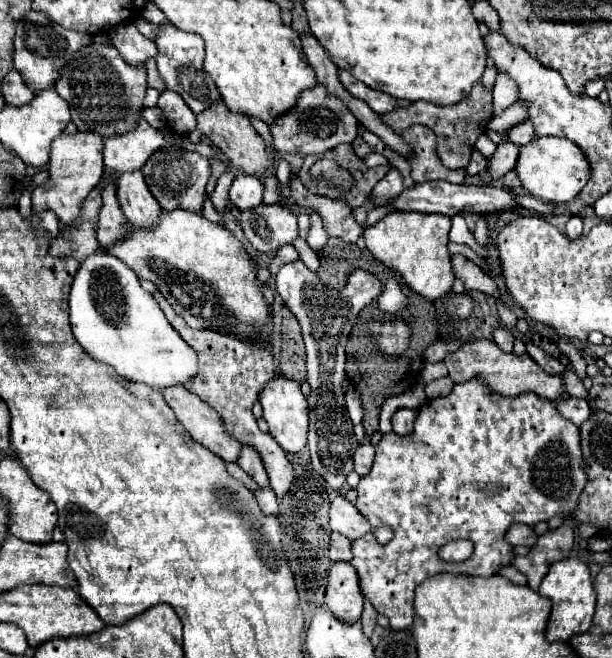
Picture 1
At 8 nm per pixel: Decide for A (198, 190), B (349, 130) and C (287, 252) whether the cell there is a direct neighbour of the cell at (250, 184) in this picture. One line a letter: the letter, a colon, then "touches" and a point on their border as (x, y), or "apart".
A: apart
B: apart
C: apart

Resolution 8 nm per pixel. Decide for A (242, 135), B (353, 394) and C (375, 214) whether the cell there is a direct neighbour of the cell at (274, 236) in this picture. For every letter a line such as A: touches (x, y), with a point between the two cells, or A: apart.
A: touches (272, 204)
B: apart
C: apart

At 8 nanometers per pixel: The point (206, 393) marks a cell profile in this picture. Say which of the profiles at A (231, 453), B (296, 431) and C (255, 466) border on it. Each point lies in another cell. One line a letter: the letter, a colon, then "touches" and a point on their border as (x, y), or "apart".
A: touches (216, 413)
B: touches (277, 442)
C: touches (262, 460)

